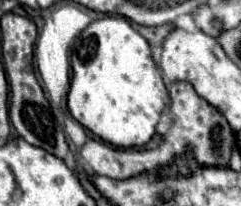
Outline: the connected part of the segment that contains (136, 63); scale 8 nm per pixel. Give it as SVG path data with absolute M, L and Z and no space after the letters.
M105 16L101 20L91 22L75 40L71 52L71 78L67 106L77 122L81 122L87 130L91 130L103 142L117 148L133 148L145 146L157 128L163 108L169 104L169 92L163 84L161 70L151 58L149 42L131 28L131 24L121 16Z

